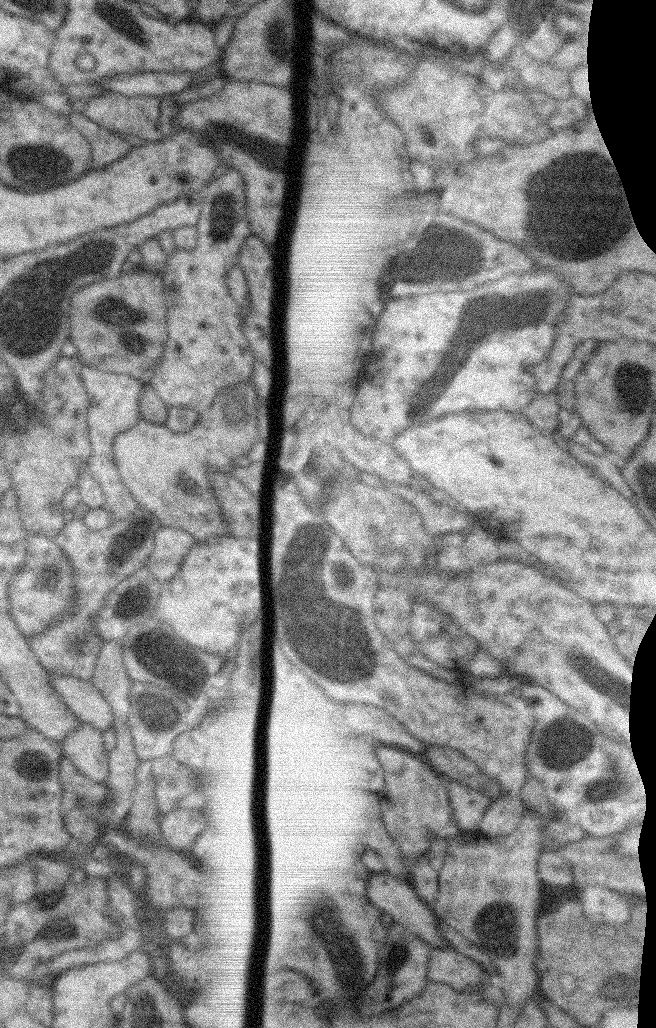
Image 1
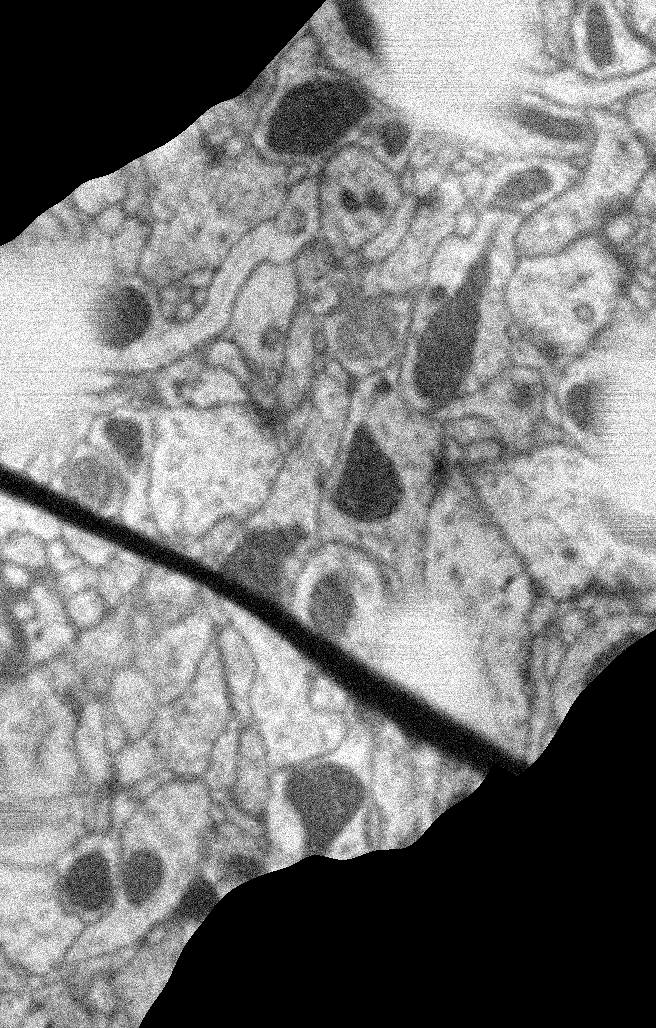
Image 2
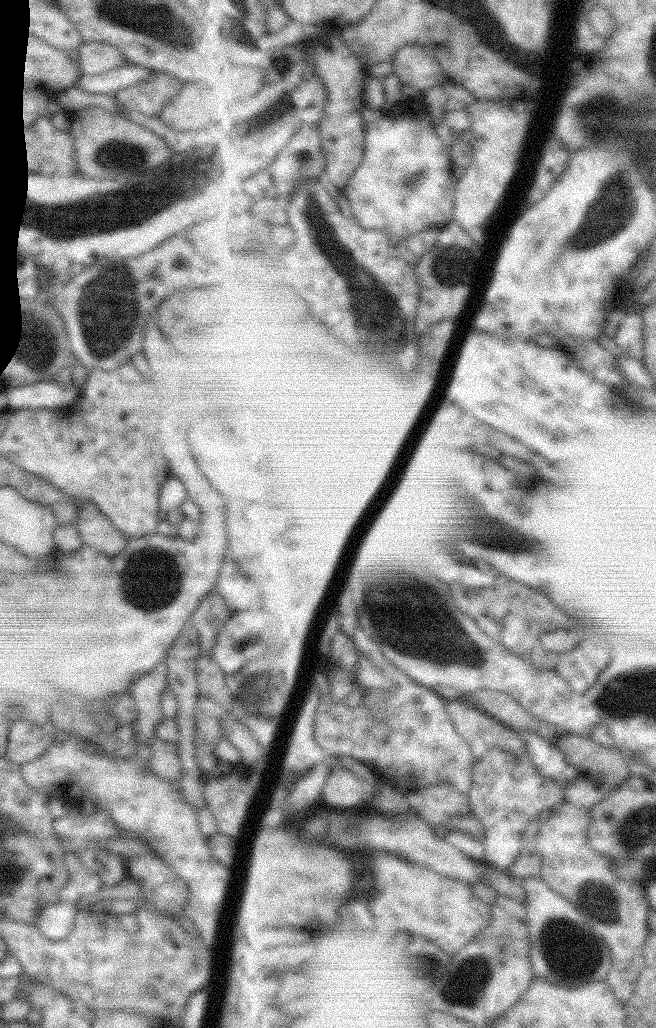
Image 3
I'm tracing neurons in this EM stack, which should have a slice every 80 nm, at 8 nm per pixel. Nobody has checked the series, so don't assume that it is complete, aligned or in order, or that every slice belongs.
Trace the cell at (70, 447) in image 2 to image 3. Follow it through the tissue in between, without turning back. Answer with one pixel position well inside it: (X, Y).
(210, 676)

